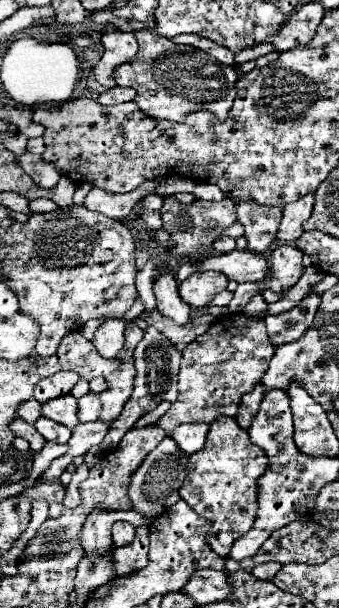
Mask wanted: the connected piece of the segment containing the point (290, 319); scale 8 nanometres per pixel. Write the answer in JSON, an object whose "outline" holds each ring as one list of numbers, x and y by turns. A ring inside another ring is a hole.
{"outline":[[309,294,305,296,295,308,277,314,277,316,265,316,265,324,267,324,267,334,269,340,275,348,289,344,289,342,297,342,313,324,315,312,321,304,321,296,319,294]]}

